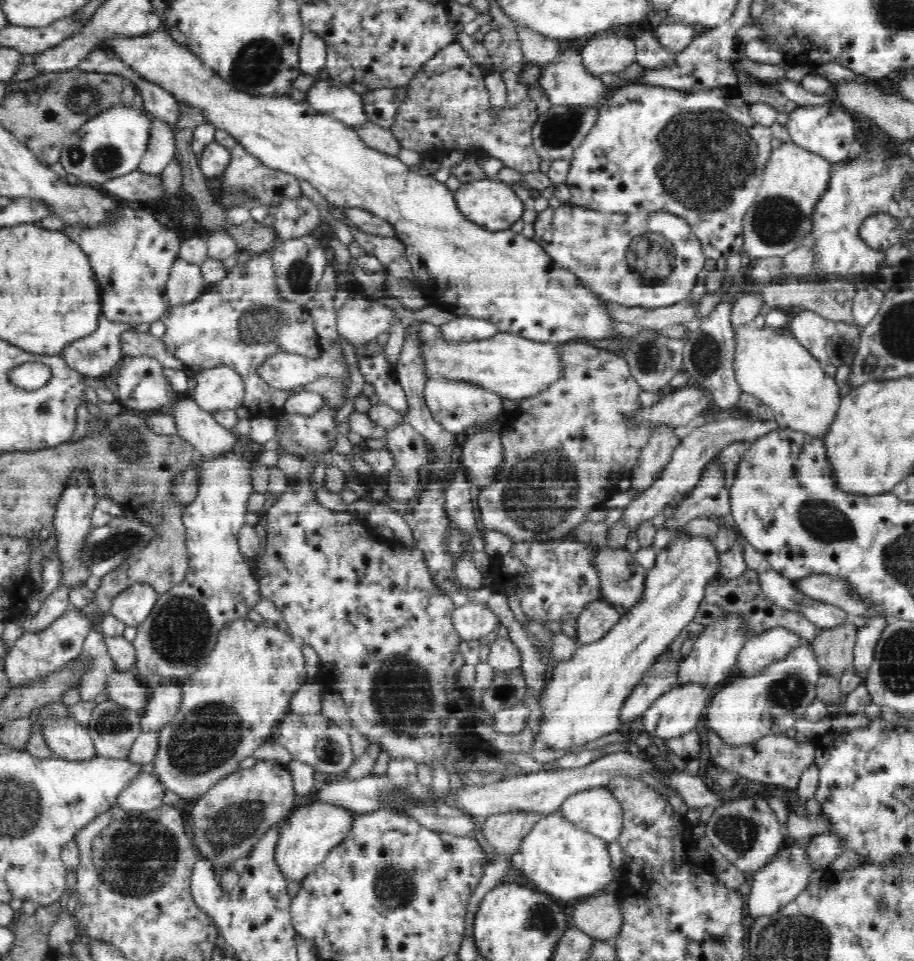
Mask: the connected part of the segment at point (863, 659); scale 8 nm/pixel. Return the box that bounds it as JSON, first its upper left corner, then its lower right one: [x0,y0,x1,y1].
[854,616,890,681]

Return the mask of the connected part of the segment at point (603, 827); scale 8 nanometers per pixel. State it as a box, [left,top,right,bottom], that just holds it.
[562,787,623,842]

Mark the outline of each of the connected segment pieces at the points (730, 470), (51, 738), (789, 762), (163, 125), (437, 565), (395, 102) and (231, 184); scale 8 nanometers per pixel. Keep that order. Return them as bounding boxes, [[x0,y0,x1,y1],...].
[[702,443,749,492],[43,720,97,763],[708,735,815,791],[142,115,177,175],[377,480,454,593],[364,86,409,132],[216,129,302,209]]

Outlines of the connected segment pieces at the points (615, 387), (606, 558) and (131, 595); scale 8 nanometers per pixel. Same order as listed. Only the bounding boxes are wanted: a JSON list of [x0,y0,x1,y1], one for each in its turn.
[[479,341,650,543],[597,551,647,613],[111,587,160,628]]

